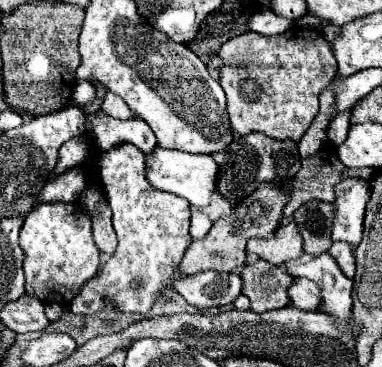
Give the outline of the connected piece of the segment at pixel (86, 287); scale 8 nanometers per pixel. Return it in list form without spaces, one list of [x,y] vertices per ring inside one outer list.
[[[124,143],[122,147],[110,149],[108,153],[104,153],[102,163],[100,163],[100,177],[106,187],[108,205],[112,207],[112,225],[118,235],[118,247],[116,247],[116,253],[106,261],[104,269],[96,277],[92,277],[92,281],[86,281],[82,285],[80,293],[72,299],[72,305],[70,305],[72,313],[94,315],[104,309],[116,309],[122,313],[148,313],[150,307],[154,305],[156,297],[160,297],[164,293],[164,287],[174,289],[190,305],[198,307],[198,309],[230,305],[240,295],[242,279],[236,273],[220,273],[220,271],[202,271],[202,273],[194,273],[194,275],[180,273],[178,265],[180,265],[188,245],[192,243],[192,237],[188,233],[190,203],[172,193],[156,191],[156,189],[152,189],[152,185],[148,185],[144,153],[140,149],[136,149],[130,143]]]

